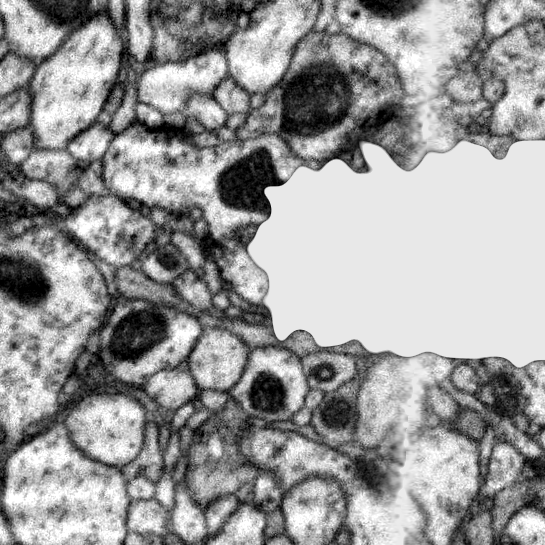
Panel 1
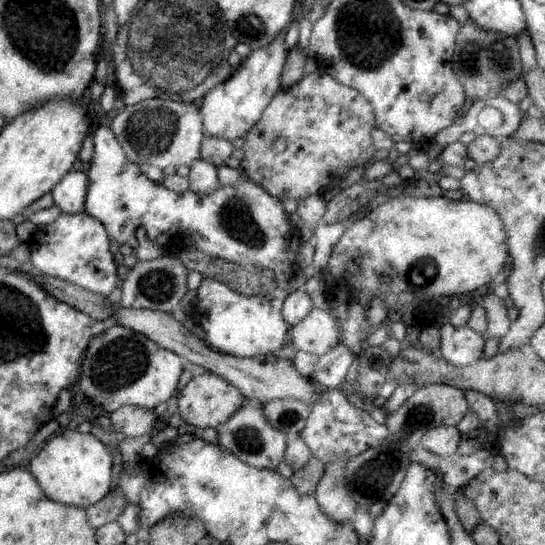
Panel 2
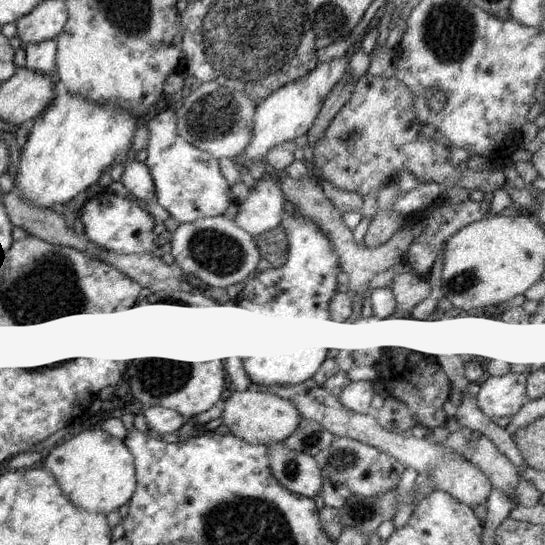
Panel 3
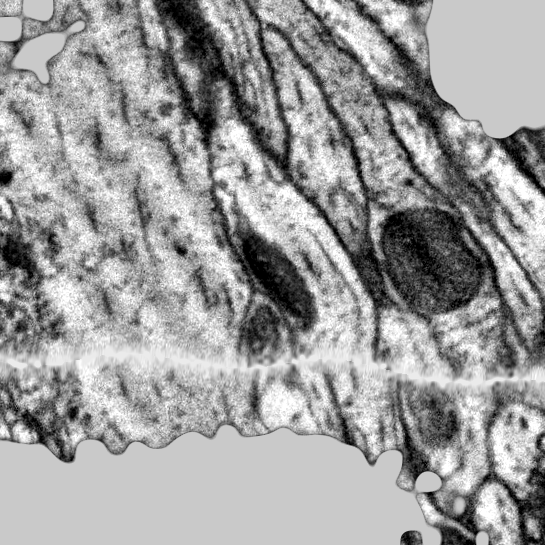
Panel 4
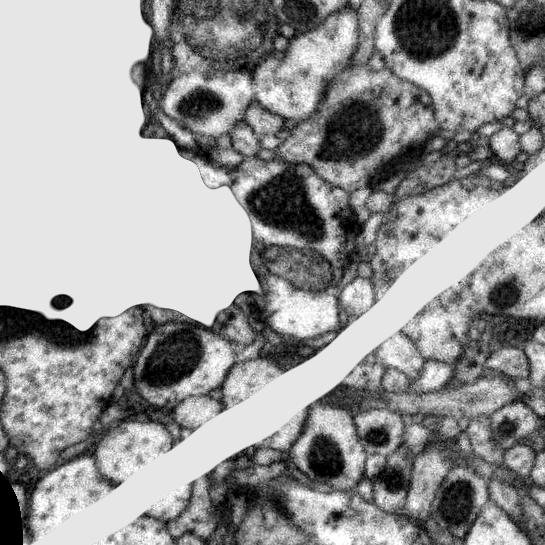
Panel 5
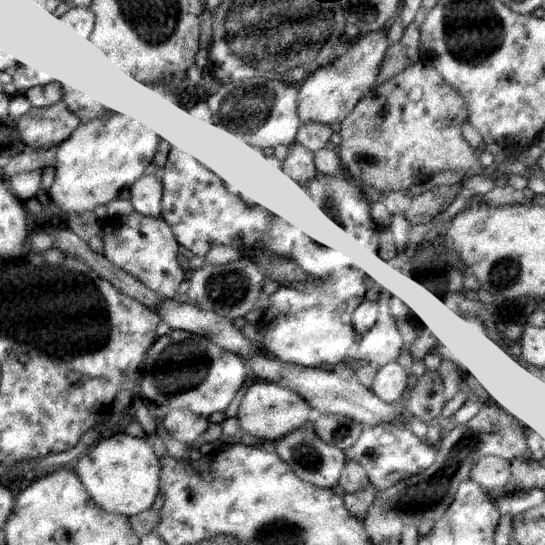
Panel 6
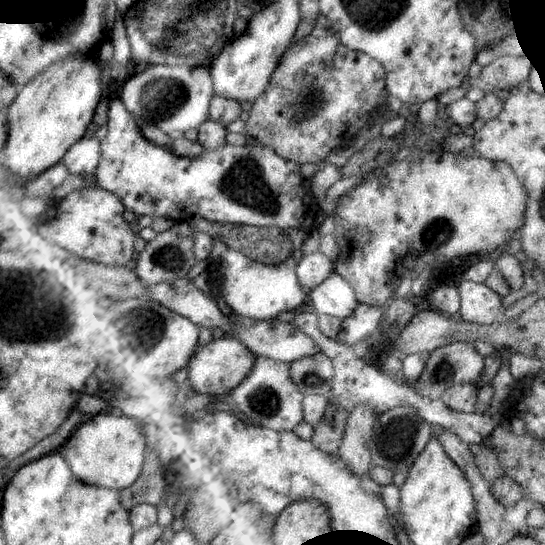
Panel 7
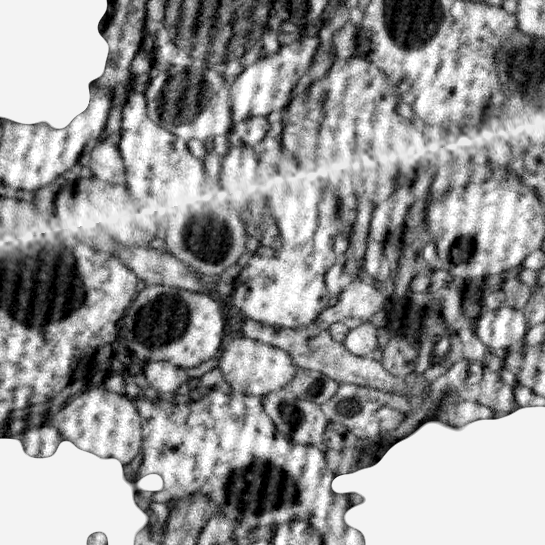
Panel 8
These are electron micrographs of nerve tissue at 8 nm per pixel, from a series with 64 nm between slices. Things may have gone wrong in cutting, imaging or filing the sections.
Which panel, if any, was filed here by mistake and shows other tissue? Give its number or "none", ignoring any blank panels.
4

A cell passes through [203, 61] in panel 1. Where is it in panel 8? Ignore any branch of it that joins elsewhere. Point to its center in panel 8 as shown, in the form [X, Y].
[193, 103]

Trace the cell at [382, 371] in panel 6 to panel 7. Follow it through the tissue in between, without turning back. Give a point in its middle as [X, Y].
[365, 318]

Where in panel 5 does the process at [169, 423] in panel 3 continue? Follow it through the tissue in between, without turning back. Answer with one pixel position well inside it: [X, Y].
[197, 413]

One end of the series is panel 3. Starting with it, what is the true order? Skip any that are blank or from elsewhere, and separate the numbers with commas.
3, 8, 6, 2, 7, 5, 1

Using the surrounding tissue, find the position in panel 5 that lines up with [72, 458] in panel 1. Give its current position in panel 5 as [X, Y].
[102, 481]

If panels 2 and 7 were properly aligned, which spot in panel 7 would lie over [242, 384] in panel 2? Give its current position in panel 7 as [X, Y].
[260, 350]

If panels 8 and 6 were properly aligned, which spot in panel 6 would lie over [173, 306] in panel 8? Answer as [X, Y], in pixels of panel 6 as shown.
[194, 351]

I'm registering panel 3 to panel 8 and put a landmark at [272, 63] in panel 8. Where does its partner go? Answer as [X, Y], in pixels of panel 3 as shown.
[306, 79]

